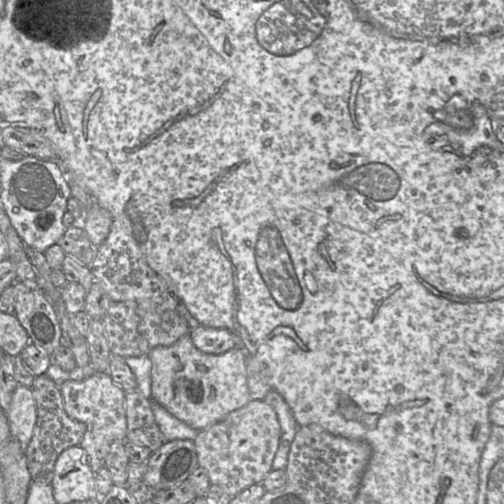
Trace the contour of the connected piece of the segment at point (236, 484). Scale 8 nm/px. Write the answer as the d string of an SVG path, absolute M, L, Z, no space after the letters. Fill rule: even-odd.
M250 400L244 407L230 412L219 422L198 432L194 440L198 466L207 471L211 484L220 486L227 494L234 497L253 484L262 484L264 478L272 471L280 437L280 423L273 408L263 400Z

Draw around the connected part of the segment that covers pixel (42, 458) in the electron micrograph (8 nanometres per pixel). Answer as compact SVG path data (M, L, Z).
M46 374L36 376L30 388L36 402L37 419L32 438L25 450L27 466L32 481L51 484L58 456L65 449L80 445L86 425L68 416L64 409L60 385L57 385Z

